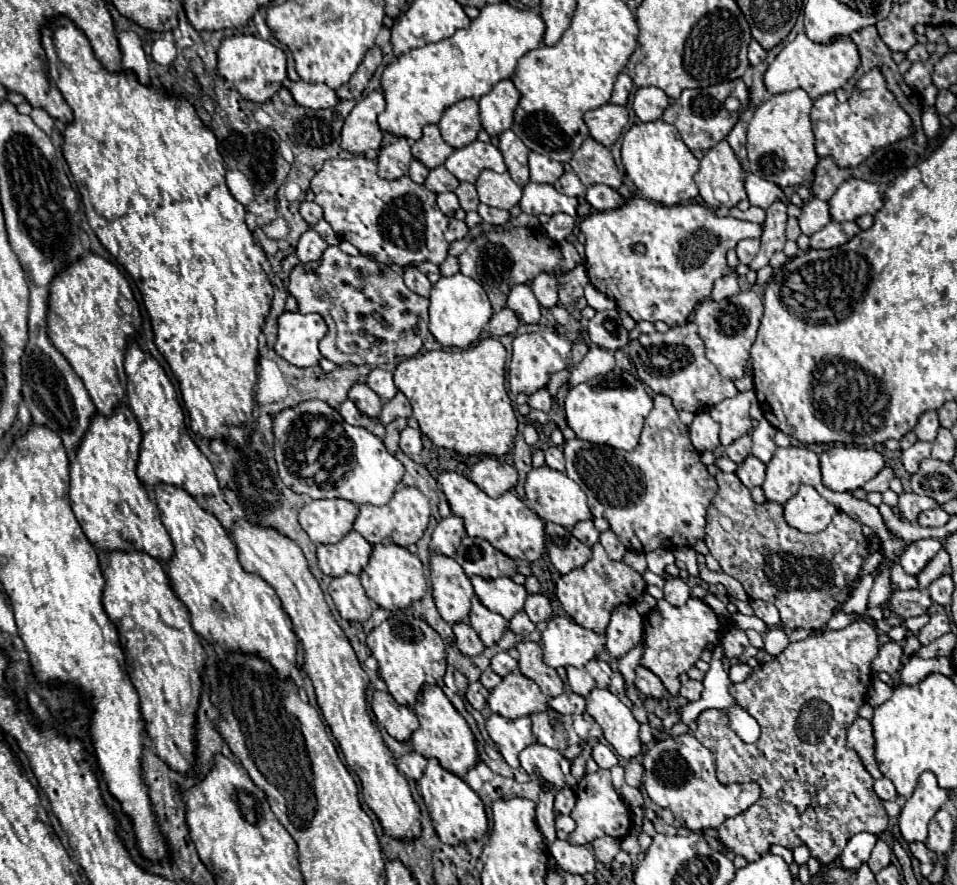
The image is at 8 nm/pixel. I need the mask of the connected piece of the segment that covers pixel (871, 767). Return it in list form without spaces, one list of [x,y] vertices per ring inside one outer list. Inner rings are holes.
[[[854,720],[854,724],[848,730],[848,744],[858,752],[864,768],[872,774],[872,778],[882,778],[882,772],[878,770],[874,758],[874,734],[870,720]]]

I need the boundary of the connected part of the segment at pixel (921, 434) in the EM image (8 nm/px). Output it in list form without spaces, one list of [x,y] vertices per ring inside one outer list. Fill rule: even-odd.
[[[928,410],[920,416],[914,432],[920,440],[926,440],[926,442],[934,442],[936,440],[936,432],[938,432],[940,424],[938,424],[938,412],[936,410]]]

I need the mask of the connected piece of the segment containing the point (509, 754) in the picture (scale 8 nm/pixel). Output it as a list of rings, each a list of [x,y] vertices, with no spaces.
[[[492,714],[486,720],[486,730],[490,734],[490,738],[496,742],[500,754],[504,756],[504,760],[512,766],[520,770],[520,762],[518,762],[518,754],[534,744],[534,734],[532,734],[532,724],[528,716],[520,716],[516,720],[508,720],[502,718],[500,714]]]

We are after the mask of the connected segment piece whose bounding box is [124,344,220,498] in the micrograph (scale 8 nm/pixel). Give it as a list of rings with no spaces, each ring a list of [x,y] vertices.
[[[130,344],[126,350],[124,360],[126,376],[128,376],[128,406],[134,412],[140,430],[142,430],[142,444],[140,444],[140,458],[138,458],[138,480],[144,486],[156,484],[172,484],[184,488],[190,496],[218,496],[218,480],[214,476],[214,468],[208,458],[198,450],[192,442],[186,424],[184,412],[178,402],[178,394],[156,360],[144,360],[144,352],[138,344]]]

